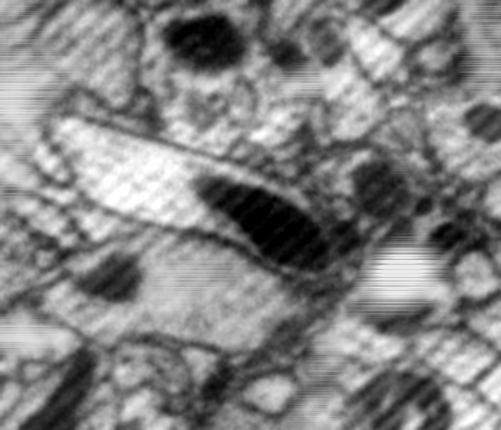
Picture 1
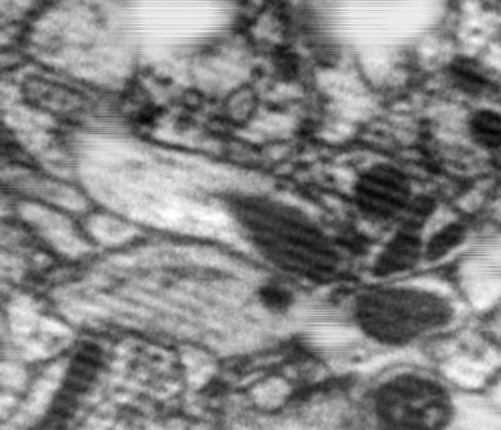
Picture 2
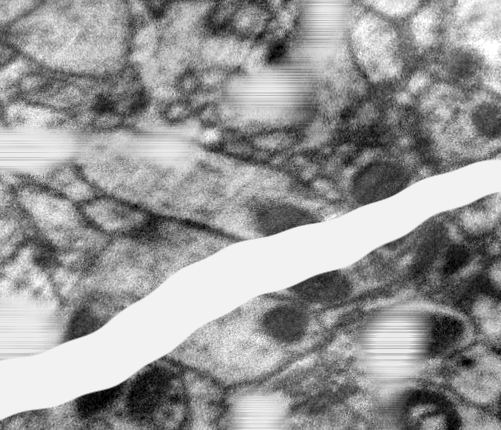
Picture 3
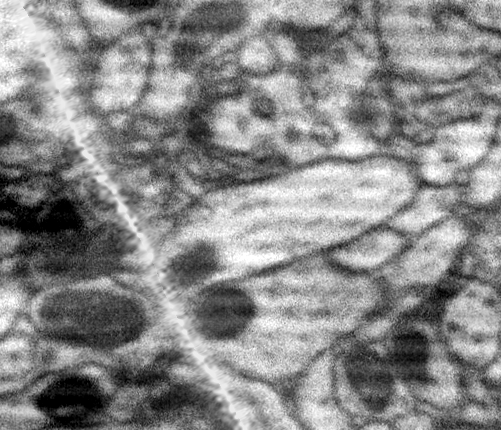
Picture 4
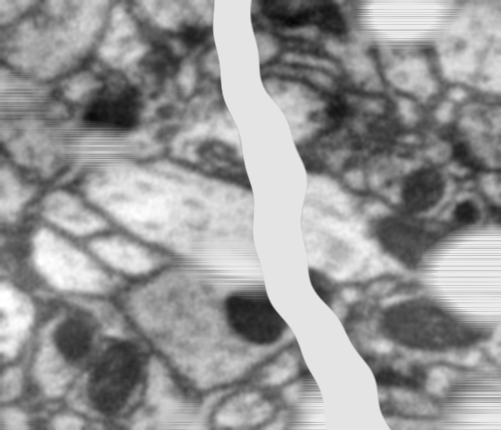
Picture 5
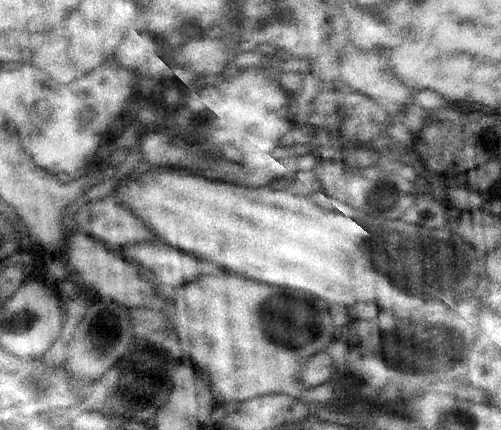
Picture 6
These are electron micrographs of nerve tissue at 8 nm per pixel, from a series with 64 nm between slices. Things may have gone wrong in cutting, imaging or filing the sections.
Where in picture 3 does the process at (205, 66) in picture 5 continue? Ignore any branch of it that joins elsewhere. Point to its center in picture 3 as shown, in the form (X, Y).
(251, 20)

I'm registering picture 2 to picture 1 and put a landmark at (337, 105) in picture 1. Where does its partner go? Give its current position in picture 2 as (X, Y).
(337, 105)

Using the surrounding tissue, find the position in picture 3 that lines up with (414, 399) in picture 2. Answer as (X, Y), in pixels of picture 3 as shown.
(417, 408)

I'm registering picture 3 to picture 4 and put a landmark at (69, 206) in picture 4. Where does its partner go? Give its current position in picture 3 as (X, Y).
(436, 236)

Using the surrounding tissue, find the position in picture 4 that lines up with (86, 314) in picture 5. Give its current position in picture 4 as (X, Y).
(396, 315)

